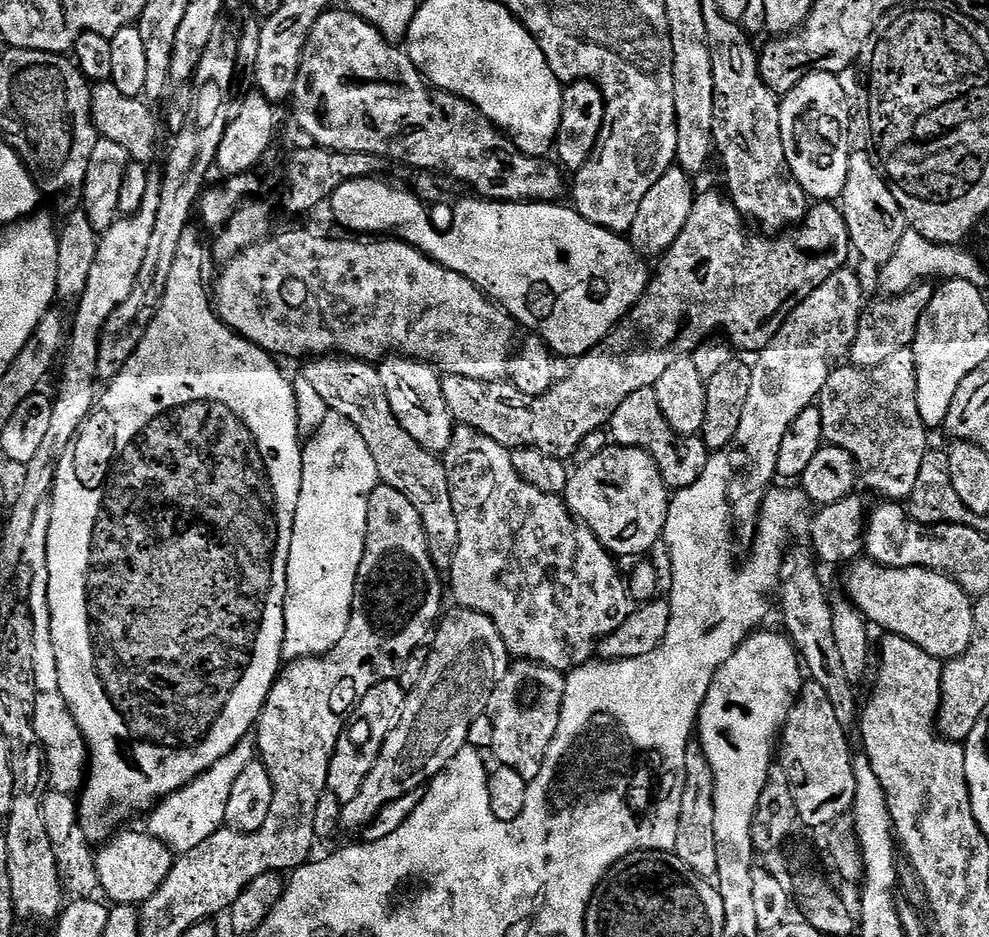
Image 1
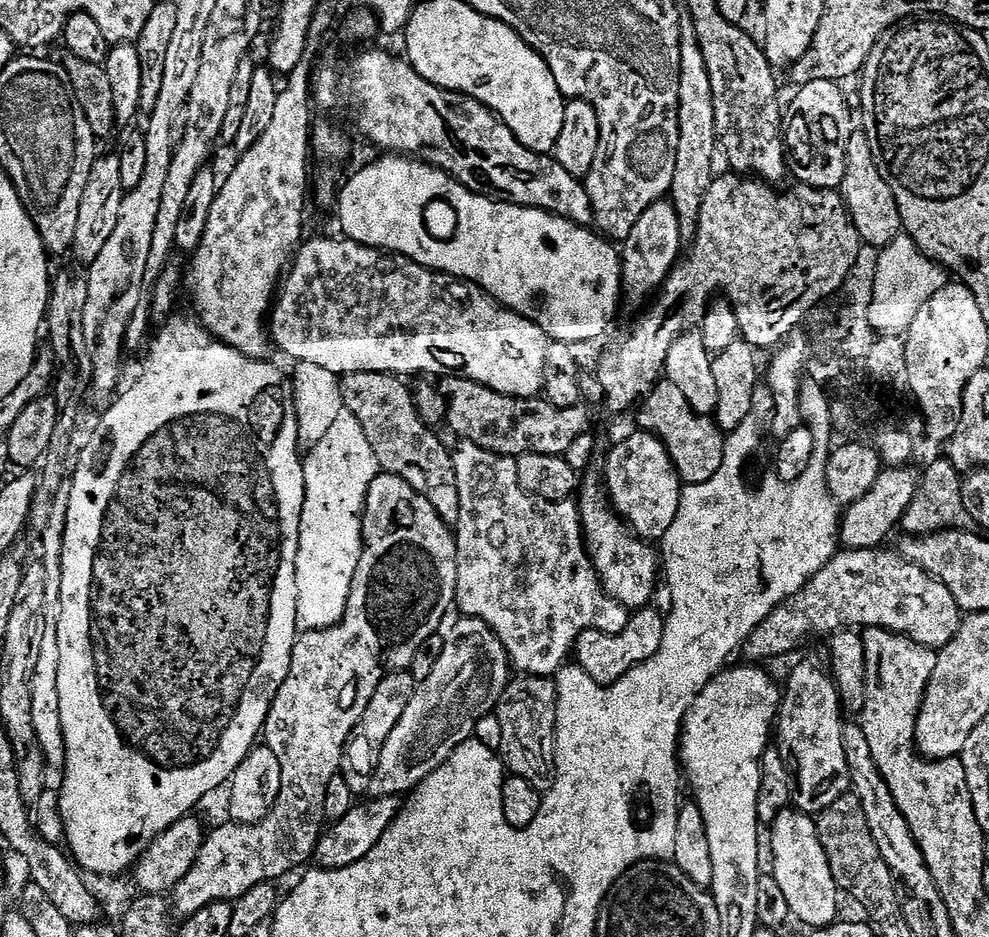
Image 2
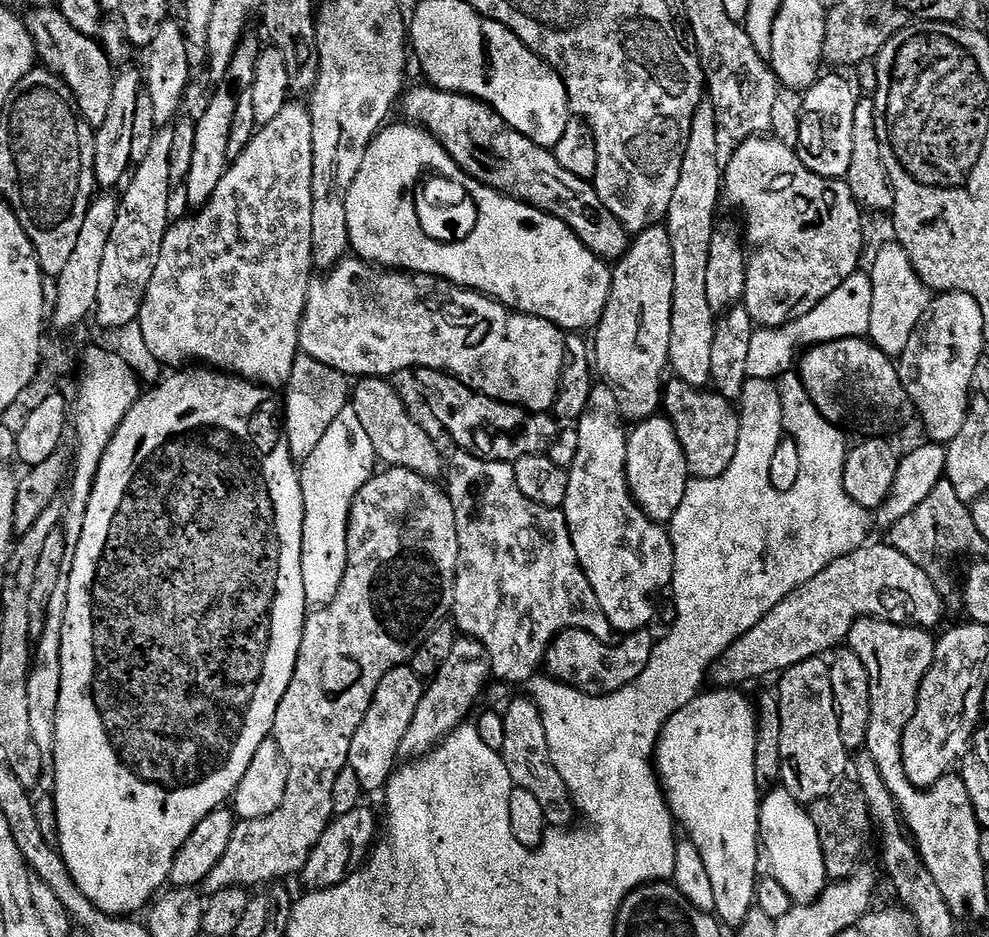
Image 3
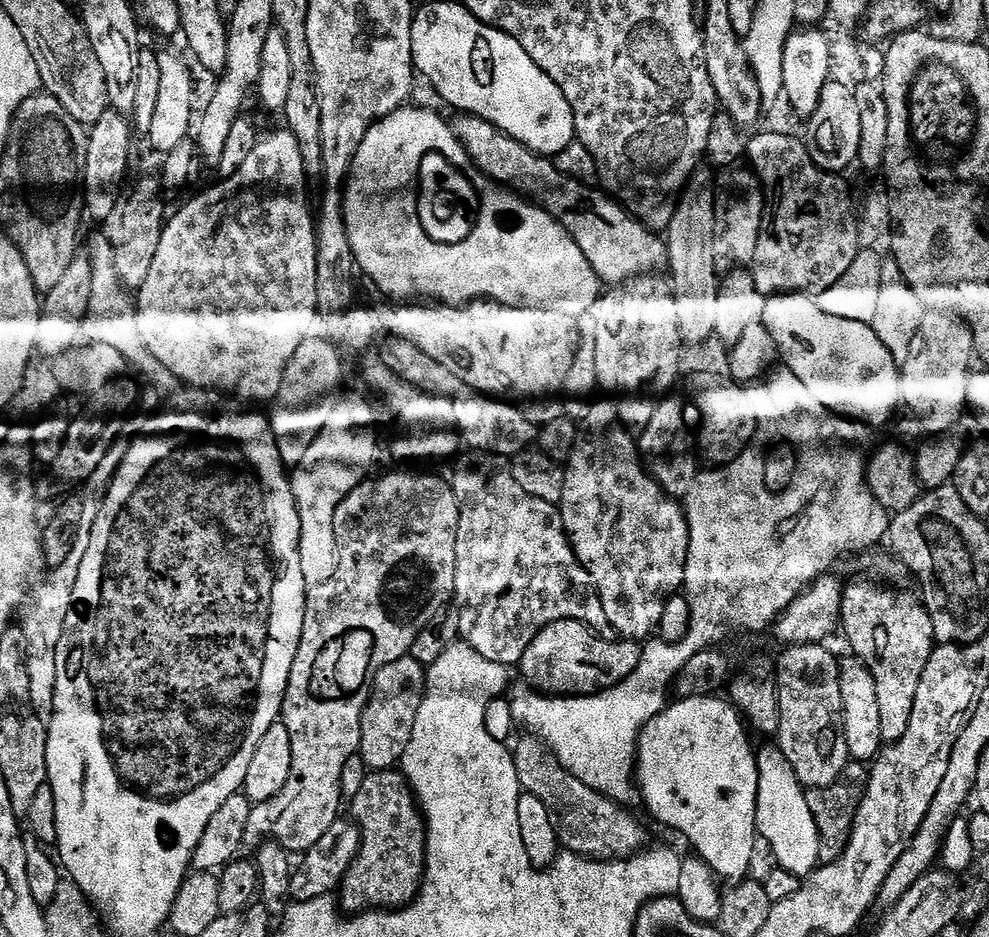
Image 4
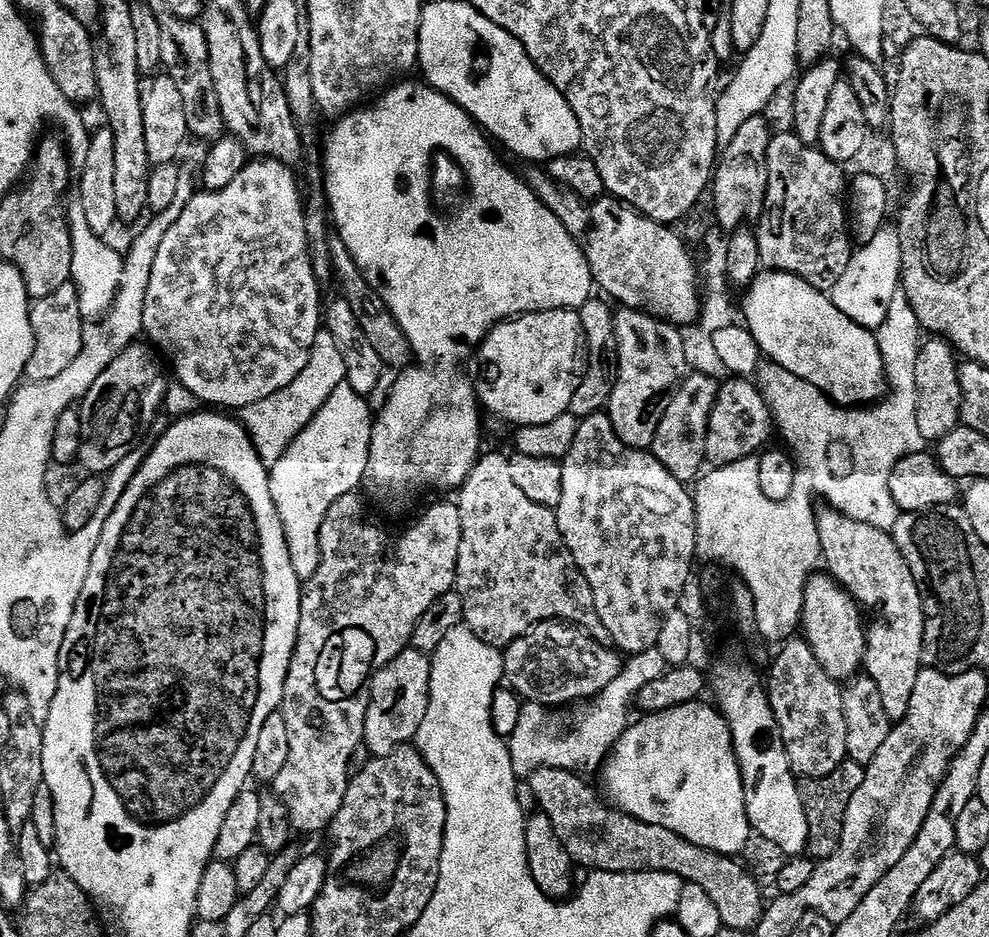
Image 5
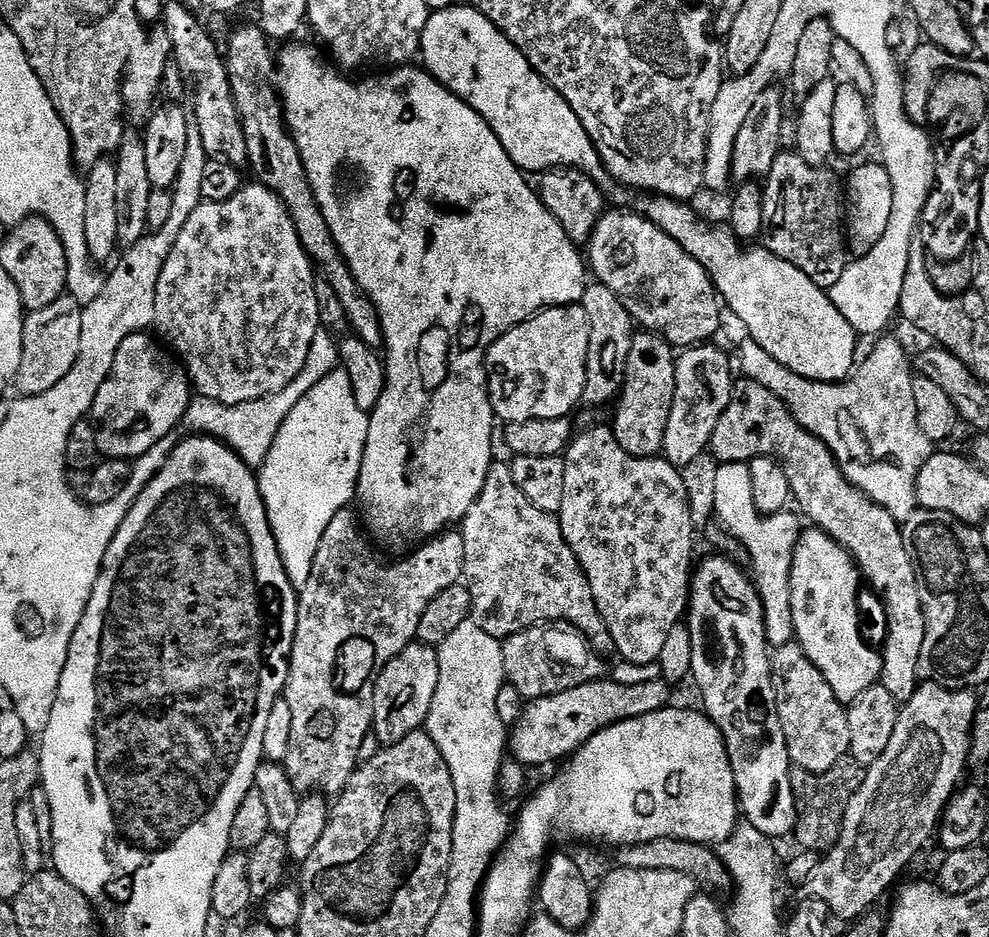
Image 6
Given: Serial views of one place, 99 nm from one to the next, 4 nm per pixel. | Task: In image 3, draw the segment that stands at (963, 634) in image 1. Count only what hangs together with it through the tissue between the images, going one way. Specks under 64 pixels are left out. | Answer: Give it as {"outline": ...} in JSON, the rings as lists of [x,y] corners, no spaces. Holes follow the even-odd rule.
{"outline":[[[884,542],[874,544],[856,548],[850,554],[830,562],[830,566],[823,568],[817,576],[795,588],[786,598],[782,598],[782,602],[771,608],[753,628],[746,630],[746,634],[726,646],[726,650],[722,650],[722,654],[710,669],[710,680],[716,683],[713,685],[717,689],[736,690],[744,686],[740,684],[760,680],[771,672],[783,674],[790,666],[798,666],[798,662],[823,657],[847,641],[853,625],[861,618],[888,620],[892,624],[907,624],[925,630],[935,629],[935,624],[943,618],[944,612],[946,613],[946,605],[934,582],[930,582],[928,575],[918,566],[914,566],[914,562],[910,562],[910,558],[906,558],[906,554],[902,554],[897,548]]]}

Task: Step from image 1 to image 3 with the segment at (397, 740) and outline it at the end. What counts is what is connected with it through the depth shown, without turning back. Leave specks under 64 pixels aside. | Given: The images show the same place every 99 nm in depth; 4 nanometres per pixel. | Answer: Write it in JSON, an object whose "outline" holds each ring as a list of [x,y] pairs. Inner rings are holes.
{"outline":[[[457,638],[454,650],[450,650],[448,657],[440,664],[440,669],[425,687],[424,696],[418,702],[418,708],[414,710],[410,728],[406,730],[400,742],[399,755],[404,758],[416,758],[439,744],[467,717],[464,715],[475,706],[487,680],[490,680],[490,665],[483,646],[475,638]]]}

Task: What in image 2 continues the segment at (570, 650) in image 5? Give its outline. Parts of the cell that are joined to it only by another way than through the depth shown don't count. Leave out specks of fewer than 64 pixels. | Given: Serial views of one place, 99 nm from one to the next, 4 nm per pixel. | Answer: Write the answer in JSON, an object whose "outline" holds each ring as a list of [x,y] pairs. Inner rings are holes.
{"outline":[[[656,606],[635,609],[628,617],[628,625],[618,634],[606,634],[596,628],[586,630],[576,640],[574,649],[575,663],[594,678],[599,684],[613,684],[618,682],[630,670],[634,670],[642,662],[654,658],[658,654],[658,646],[662,646],[662,634],[664,633],[663,611],[659,612]]]}

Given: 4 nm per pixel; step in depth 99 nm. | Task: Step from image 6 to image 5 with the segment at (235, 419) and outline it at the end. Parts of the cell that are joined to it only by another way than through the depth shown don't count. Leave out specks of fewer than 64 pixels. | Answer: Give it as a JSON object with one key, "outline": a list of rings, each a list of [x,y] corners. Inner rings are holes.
{"outline":[[[322,330],[315,336],[315,344],[311,350],[310,362],[306,369],[277,394],[264,398],[261,402],[251,403],[250,406],[239,409],[238,420],[248,432],[248,436],[255,444],[259,456],[264,463],[271,466],[277,464],[291,447],[293,441],[302,430],[312,421],[332,396],[338,386],[347,381],[346,364],[339,353],[338,344],[334,336]]]}

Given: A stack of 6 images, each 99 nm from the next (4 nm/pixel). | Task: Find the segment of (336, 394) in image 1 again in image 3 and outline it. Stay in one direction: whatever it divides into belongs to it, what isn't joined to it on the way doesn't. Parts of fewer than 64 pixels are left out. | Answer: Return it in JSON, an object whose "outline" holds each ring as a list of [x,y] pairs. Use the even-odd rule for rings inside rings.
{"outline":[[[364,378],[360,384],[351,389],[350,411],[358,414],[358,422],[362,422],[362,430],[370,434],[370,442],[374,446],[377,457],[385,465],[393,468],[409,468],[411,472],[420,472],[429,478],[439,477],[442,472],[440,452],[428,432],[404,409],[404,400],[391,388],[384,378]]]}

